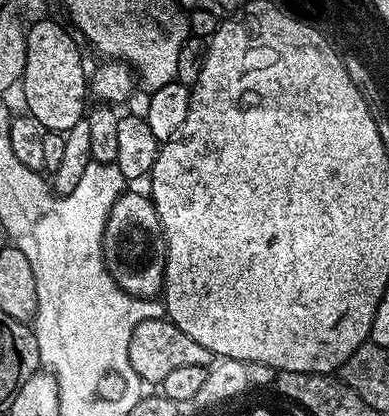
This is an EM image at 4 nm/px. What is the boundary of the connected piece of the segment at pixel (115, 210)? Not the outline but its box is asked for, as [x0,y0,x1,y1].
[103,191,165,292]

